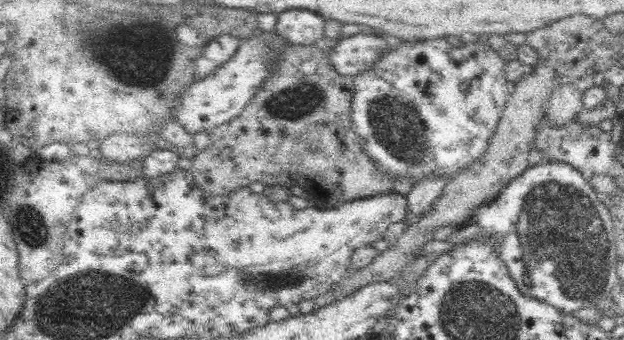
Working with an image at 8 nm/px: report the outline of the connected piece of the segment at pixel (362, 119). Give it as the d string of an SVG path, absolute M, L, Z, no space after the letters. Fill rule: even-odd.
M436 39L436 41L392 41L392 47L384 53L382 59L378 59L378 63L374 65L374 69L361 71L354 80L353 98L351 101L351 118L352 126L356 130L356 134L363 139L364 151L378 164L390 173L394 178L396 177L411 177L416 182L422 177L428 175L444 173L448 179L459 170L466 169L468 165L474 165L475 160L478 160L489 145L490 138L493 137L496 127L500 121L501 113L506 107L506 76L505 76L505 62L501 56L492 49L488 43L482 41L464 43L460 47L450 45L446 39Z

